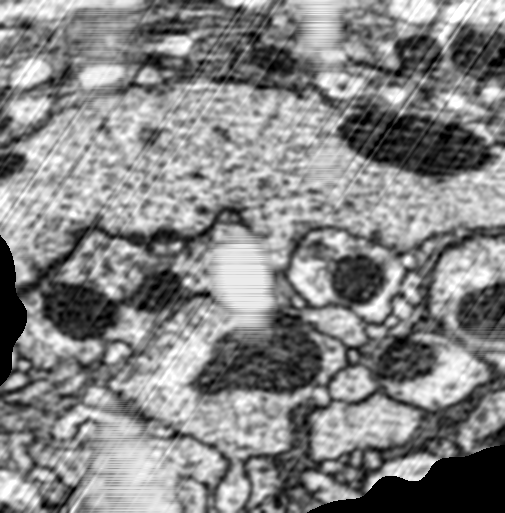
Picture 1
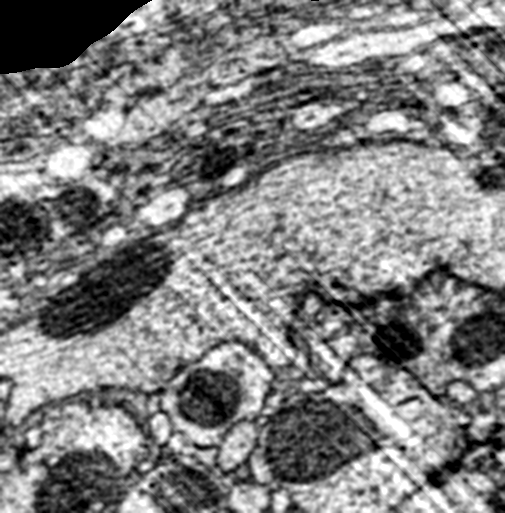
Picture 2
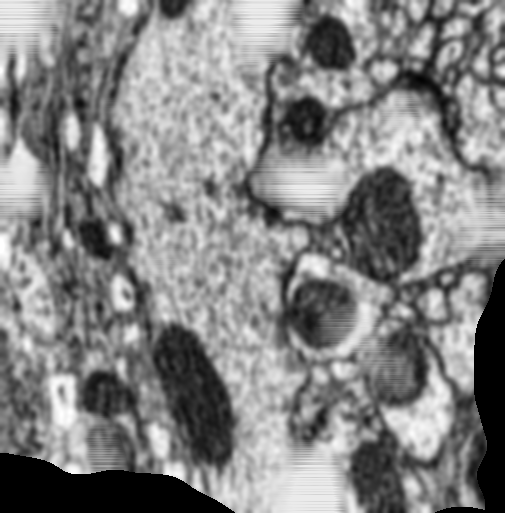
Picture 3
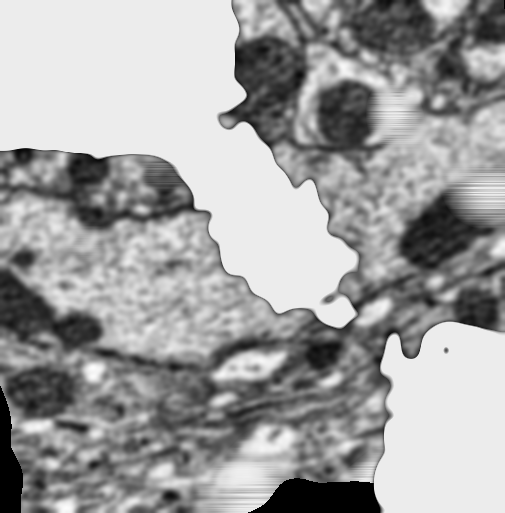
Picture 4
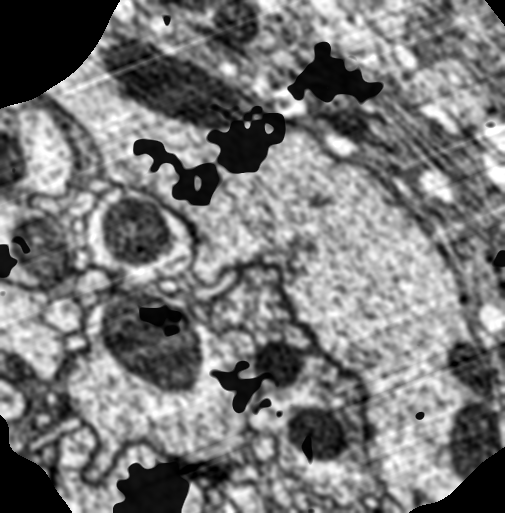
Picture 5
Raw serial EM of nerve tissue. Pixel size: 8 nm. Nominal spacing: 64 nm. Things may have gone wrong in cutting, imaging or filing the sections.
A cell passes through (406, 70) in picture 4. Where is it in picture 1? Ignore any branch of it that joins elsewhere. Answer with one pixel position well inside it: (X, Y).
(411, 287)

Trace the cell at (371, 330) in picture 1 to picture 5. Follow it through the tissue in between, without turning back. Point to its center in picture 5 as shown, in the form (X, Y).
(81, 260)

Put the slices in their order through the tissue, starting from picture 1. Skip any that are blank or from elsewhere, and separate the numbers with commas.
1, 2, 5, 3, 4

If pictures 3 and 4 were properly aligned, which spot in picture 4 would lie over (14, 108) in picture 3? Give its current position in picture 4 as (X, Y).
(219, 459)

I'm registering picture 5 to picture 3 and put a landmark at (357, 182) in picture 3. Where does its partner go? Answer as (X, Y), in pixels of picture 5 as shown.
(200, 350)

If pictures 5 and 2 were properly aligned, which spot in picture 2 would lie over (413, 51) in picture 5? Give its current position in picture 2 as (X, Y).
(191, 67)

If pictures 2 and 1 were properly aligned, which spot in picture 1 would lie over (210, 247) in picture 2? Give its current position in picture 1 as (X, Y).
(306, 137)

